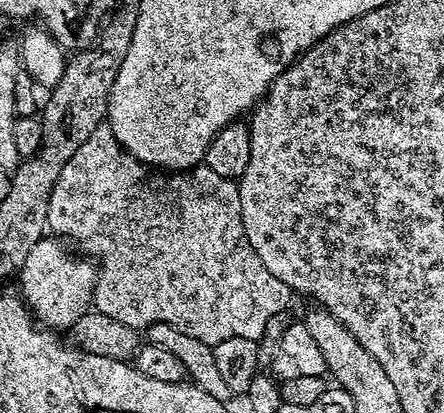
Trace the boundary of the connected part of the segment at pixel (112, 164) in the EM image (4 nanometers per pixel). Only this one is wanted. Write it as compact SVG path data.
M100 124L97 128L93 128L93 132L89 132L89 140L85 140L85 144L81 144L81 148L77 148L77 152L73 152L73 156L69 156L69 164L65 164L65 168L61 168L61 176L57 176L57 184L53 184L53 192L49 196L47 228L52 235L58 236L60 239L72 238L84 250L80 251L88 259L97 263L94 309L101 311L105 316L113 316L113 320L121 320L121 324L129 324L134 330L140 332L146 331L147 327L153 324L164 322L185 332L185 336L193 336L212 348L221 340L229 340L233 336L258 340L262 336L268 319L272 315L276 315L277 312L288 309L289 303L287 301L293 298L291 287L285 285L281 280L277 280L277 276L273 276L273 272L269 272L269 268L265 268L265 264L261 264L257 252L253 252L253 248L245 236L236 179L217 176L217 172L213 172L213 168L209 168L206 164L200 164L182 172L149 173L148 167L136 160L117 140L117 136L113 136L113 128L110 124Z

